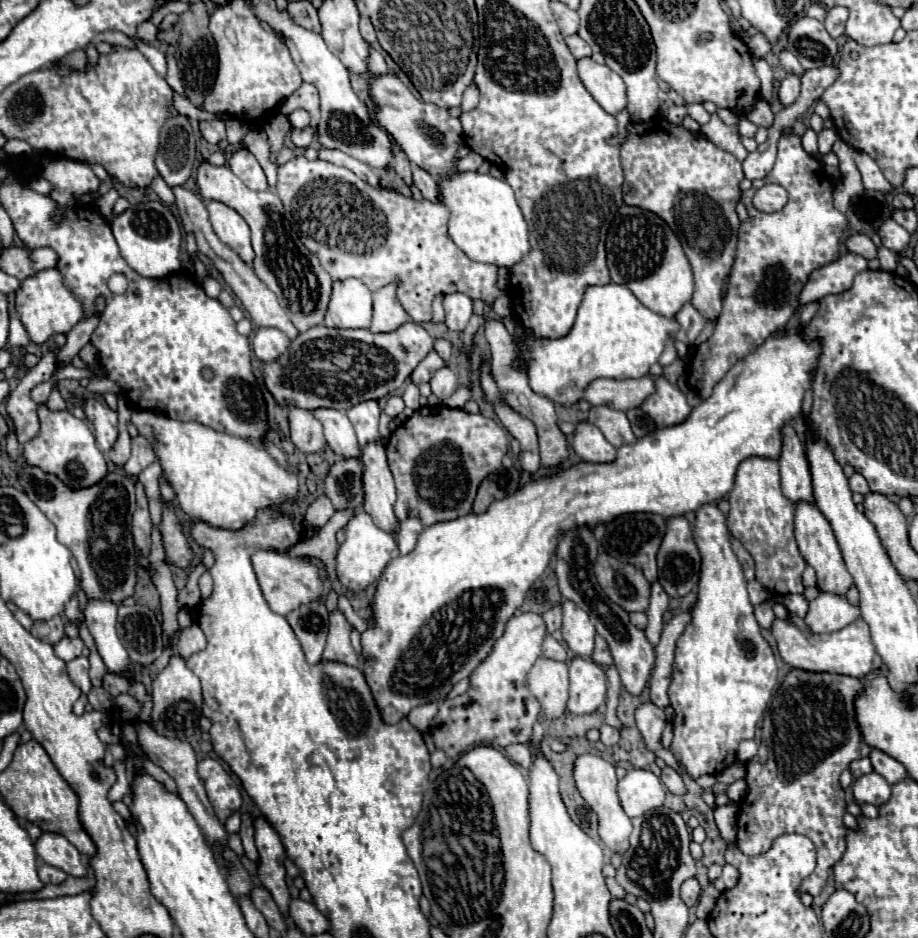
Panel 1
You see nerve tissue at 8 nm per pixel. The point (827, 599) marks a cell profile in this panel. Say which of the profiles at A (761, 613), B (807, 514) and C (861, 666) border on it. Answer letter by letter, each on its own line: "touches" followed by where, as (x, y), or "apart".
A: apart
B: touches (833, 593)
C: touches (830, 631)

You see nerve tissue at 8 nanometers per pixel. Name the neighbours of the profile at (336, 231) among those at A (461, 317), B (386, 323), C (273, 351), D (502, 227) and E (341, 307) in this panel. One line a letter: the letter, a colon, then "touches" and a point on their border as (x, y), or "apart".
A: touches (461, 293)
B: touches (397, 296)
C: apart
D: touches (455, 243)
E: touches (357, 279)

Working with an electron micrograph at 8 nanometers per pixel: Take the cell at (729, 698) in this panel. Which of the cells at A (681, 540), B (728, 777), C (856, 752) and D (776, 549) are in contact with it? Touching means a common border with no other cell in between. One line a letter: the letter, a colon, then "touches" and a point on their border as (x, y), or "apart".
A: touches (698, 552)
B: touches (726, 767)
C: touches (767, 707)
D: touches (727, 526)

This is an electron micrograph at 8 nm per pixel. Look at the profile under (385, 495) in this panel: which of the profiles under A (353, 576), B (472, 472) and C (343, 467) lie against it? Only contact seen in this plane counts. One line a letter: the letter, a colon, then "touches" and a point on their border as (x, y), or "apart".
A: touches (375, 522)
B: touches (393, 482)
C: touches (361, 481)

